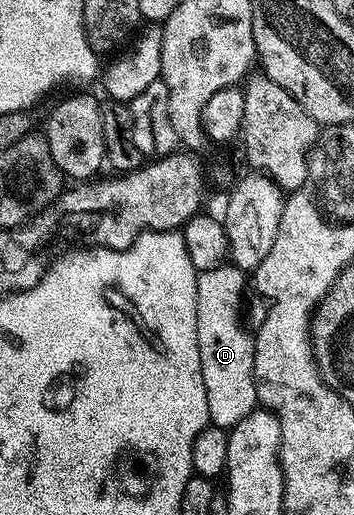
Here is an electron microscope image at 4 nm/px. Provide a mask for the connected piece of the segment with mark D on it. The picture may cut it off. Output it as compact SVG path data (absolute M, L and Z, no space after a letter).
M230 262L222 263L214 269L203 270L197 278L196 292L196 340L199 345L201 376L204 381L205 396L211 425L229 430L244 416L257 407L254 382L254 337L242 321L244 304L244 284L248 282L245 271Z

